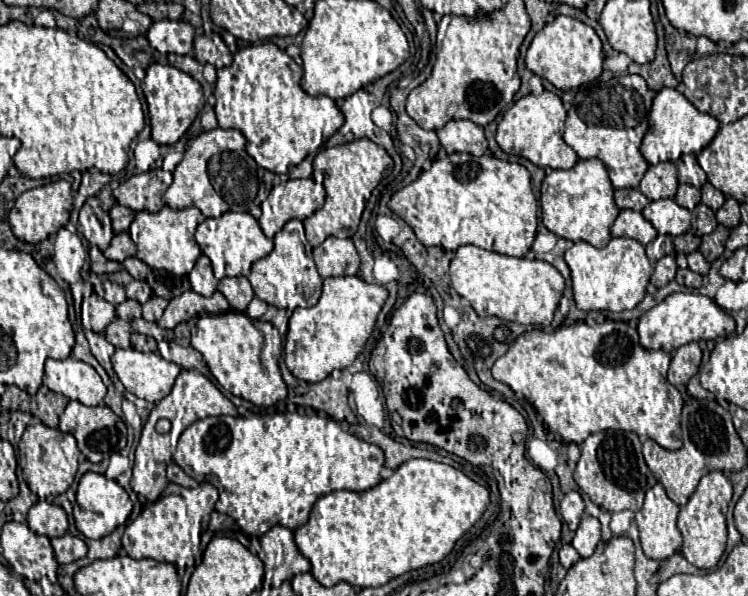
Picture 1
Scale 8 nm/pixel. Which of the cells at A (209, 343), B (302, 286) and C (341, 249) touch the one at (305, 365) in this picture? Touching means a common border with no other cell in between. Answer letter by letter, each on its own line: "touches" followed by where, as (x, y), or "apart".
A: touches (283, 346)
B: touches (316, 302)
C: touches (341, 275)

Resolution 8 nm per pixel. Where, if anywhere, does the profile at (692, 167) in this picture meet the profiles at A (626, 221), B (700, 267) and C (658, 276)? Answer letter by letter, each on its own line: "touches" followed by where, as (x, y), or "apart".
A: apart
B: apart
C: apart

